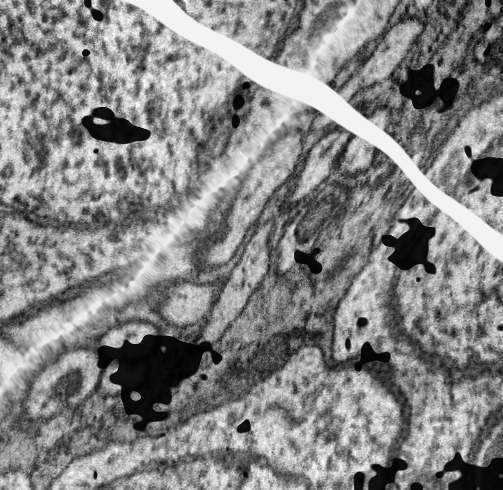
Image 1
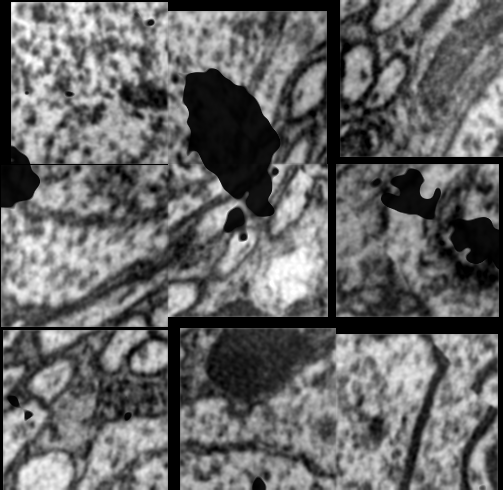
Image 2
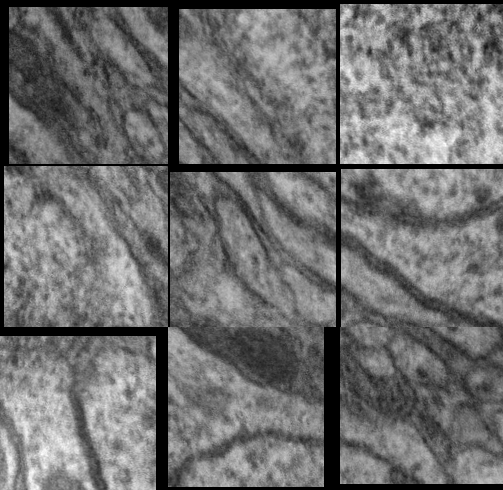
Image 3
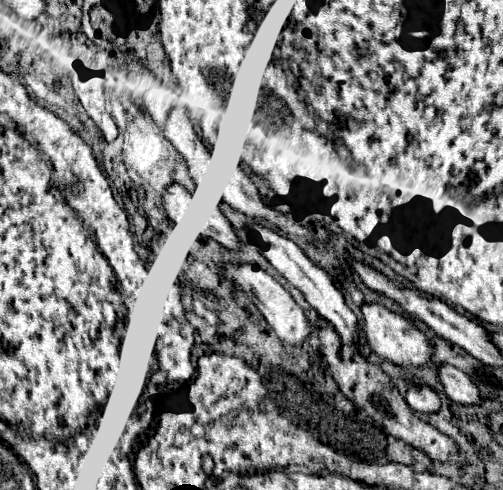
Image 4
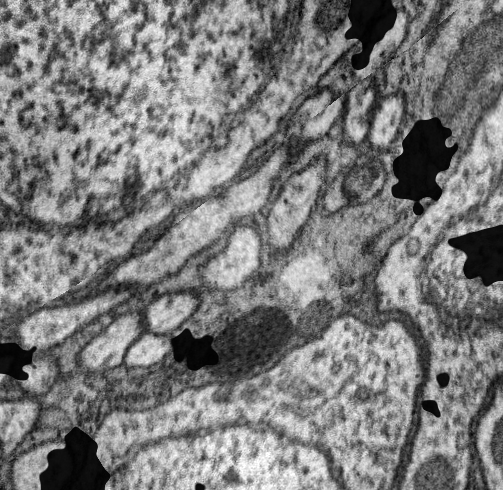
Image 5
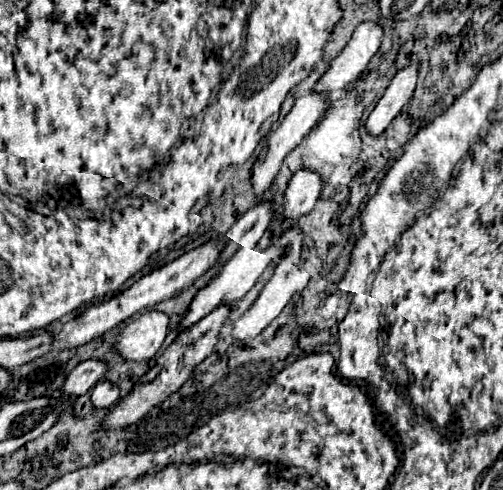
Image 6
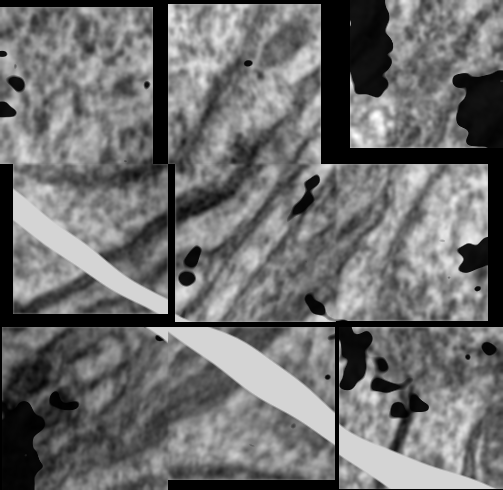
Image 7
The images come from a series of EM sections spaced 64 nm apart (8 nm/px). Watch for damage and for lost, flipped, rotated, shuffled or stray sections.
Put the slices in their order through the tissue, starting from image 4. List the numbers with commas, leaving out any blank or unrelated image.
4, 6, 7, 1, 3, 5, 2

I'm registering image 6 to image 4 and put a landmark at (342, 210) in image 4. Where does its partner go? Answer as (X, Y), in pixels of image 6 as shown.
(183, 221)

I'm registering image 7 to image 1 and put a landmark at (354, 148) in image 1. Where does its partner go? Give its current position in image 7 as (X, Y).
(375, 116)

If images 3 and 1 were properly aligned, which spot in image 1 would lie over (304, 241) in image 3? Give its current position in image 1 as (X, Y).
(207, 243)

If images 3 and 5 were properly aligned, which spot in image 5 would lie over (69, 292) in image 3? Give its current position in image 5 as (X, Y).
(435, 292)

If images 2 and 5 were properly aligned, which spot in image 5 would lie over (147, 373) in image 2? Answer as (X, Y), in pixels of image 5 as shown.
(152, 358)

